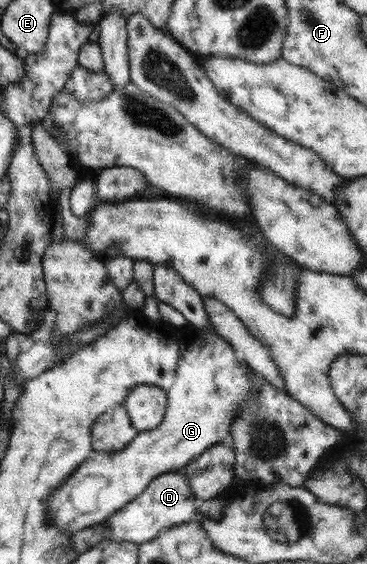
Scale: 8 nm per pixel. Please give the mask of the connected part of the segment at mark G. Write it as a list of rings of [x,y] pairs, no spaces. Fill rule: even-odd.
[[[186,327],[179,333],[179,338],[182,355],[178,360],[174,383],[166,390],[167,406],[163,420],[153,430],[138,431],[136,437],[117,452],[92,450],[78,469],[74,470],[64,483],[48,496],[49,507],[45,508],[47,522],[59,532],[71,536],[83,528],[105,522],[135,497],[140,496],[155,477],[176,472],[210,446],[223,442],[229,436],[232,418],[263,378],[247,363],[239,360],[233,347],[217,333]]]

